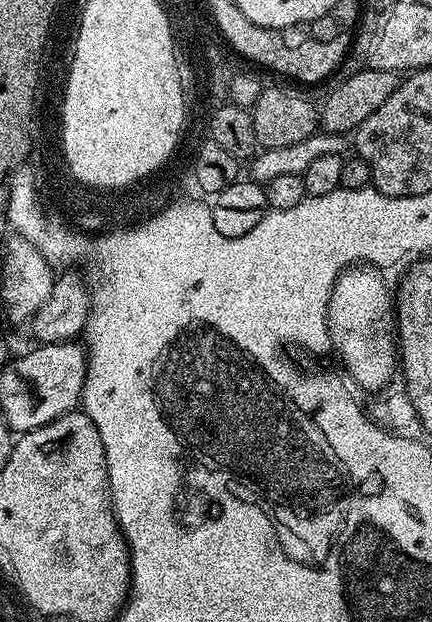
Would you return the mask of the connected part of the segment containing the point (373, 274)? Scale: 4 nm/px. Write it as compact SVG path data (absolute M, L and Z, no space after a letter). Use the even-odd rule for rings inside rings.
M354 265L342 271L332 289L328 301L328 333L334 352L339 361L345 365L344 370L350 380L360 390L375 391L386 390L397 371L397 347L395 340L388 336L387 331L393 325L393 297L382 277L384 275L378 268L371 265Z

